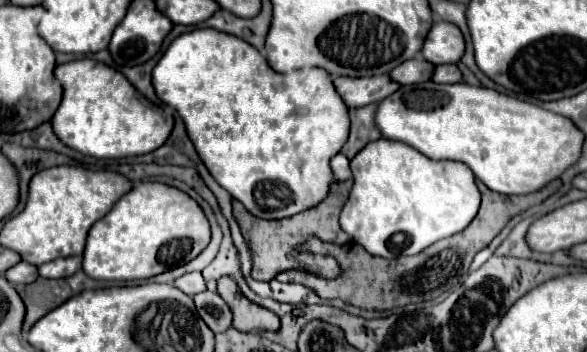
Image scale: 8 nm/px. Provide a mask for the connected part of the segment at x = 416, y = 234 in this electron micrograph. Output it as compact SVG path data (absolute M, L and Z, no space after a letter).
M388 139L372 141L350 161L350 169L354 185L340 213L340 227L352 237L354 243L360 243L376 257L396 259L402 255L418 255L432 243L464 231L478 213L480 191L474 183L474 173L464 163L428 159L406 143Z

